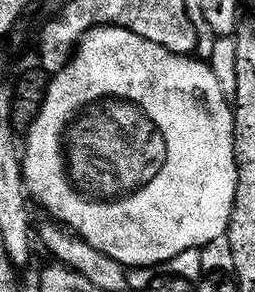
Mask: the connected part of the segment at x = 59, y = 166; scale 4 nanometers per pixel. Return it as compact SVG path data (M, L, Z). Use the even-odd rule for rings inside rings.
M106 25L106 26L104 26L104 27L93 27L93 28L91 28L91 30L90 30L90 31L89 31L89 32L87 32L87 34L85 34L85 36L84 36L84 37L83 37L83 38L81 38L81 39L80 39L80 41L78 41L78 42L77 42L77 45L76 45L76 47L74 47L74 49L73 49L73 54L72 54L72 55L70 55L70 57L69 57L69 59L68 59L68 61L66 61L66 62L65 62L65 64L64 64L64 65L63 65L63 69L59 69L59 70L58 70L58 71L54 71L54 72L52 72L52 75L51 75L51 78L50 78L50 81L49 81L49 84L48 84L48 85L47 85L47 89L46 89L46 90L45 90L45 100L44 100L44 101L43 101L43 105L42 105L42 106L41 106L41 108L40 108L40 109L39 109L39 113L38 113L38 114L37 114L37 116L36 116L36 117L35 117L35 118L33 118L33 120L32 120L32 121L31 121L31 125L30 125L30 126L29 126L29 129L28 129L28 131L26 131L26 132L24 132L24 135L23 135L23 139L25 139L25 152L24 152L24 149L23 149L23 150L22 150L22 151L21 151L21 152L20 152L20 155L19 155L19 156L20 156L20 163L21 163L21 176L22 176L22 178L23 178L23 179L24 179L24 190L25 190L25 191L26 191L26 192L27 192L27 195L28 195L28 198L29 198L29 199L30 199L30 200L32 200L32 202L33 202L33 199L34 199L34 201L35 201L35 202L37 202L37 203L38 203L38 205L39 205L39 206L41 206L41 207L42 207L42 209L43 209L43 210L45 210L45 211L46 211L46 213L47 213L47 214L49 214L49 215L46 215L46 216L48 216L48 218L49 218L49 219L50 219L50 220L53 220L53 221L56 221L56 222L58 222L58 223L60 223L60 224L62 224L62 225L64 225L64 226L66 226L66 227L68 227L68 228L69 228L69 230L71 230L71 231L74 231L74 232L75 232L75 234L76 234L76 235L77 235L77 236L79 236L79 238L80 238L80 239L82 239L82 240L83 240L83 241L87 241L87 245L95 245L95 249L99 249L99 253L107 253L107 257L115 257L115 261L119 261L119 262L120 262L120 263L124 263L124 264L125 264L125 266L126 266L126 268L129 268L129 269L130 269L130 268L133 268L133 267L143 267L143 266L151 266L151 265L153 265L153 264L157 264L157 263L163 263L163 262L165 262L165 261L167 261L167 260L168 260L168 259L169 259L169 258L173 258L173 257L175 257L175 255L176 255L176 254L179 254L179 253L183 253L183 251L184 251L184 250L191 250L191 249L193 249L193 248L198 248L198 249L200 249L200 248L201 248L201 247L202 247L202 246L204 246L204 244L205 244L205 243L207 243L207 242L209 242L209 241L212 241L212 240L214 240L214 238L215 238L215 237L219 237L219 236L220 236L220 235L223 235L223 234L225 234L225 230L226 230L226 229L227 229L227 225L228 225L228 224L229 224L229 218L230 218L230 217L231 217L231 205L232 205L232 204L233 204L233 202L234 202L234 201L235 201L235 157L234 157L234 156L233 156L233 109L232 109L232 106L231 106L231 103L230 103L230 100L229 100L229 99L228 99L228 98L225 98L225 96L224 96L224 95L223 95L223 90L222 90L222 89L220 89L220 85L219 85L219 81L217 81L217 80L216 80L216 77L215 77L215 73L214 73L214 72L213 72L213 71L212 71L212 69L211 69L211 67L210 67L210 64L209 64L209 63L208 63L208 62L205 62L205 61L203 61L203 63L200 63L200 61L199 61L199 60L197 60L197 59L193 59L193 58L197 58L197 57L190 57L190 56L189 56L189 55L172 55L172 53L171 53L171 52L169 52L169 50L167 50L167 48L166 48L166 47L164 47L164 46L163 46L163 45L155 45L155 41L147 41L147 40L146 40L146 39L144 39L144 38L143 38L143 37L139 37L139 33L131 33L131 29L123 29L123 28L122 28L122 27L110 27L110 26L108 26L108 25Z

